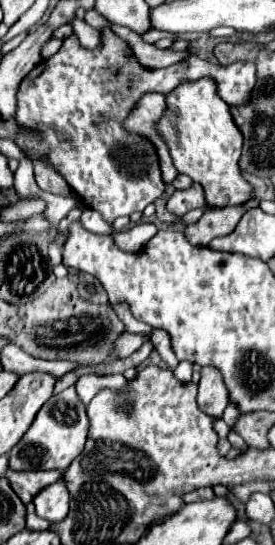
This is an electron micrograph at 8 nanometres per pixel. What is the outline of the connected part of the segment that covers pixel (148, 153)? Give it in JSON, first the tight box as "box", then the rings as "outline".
{"box":[16,30,256,224],"outline":[[[104,30],[102,34],[102,44],[94,50],[82,48],[76,36],[66,38],[54,56],[40,60],[40,64],[22,80],[22,86],[18,88],[16,120],[28,130],[42,132],[42,136],[20,136],[16,144],[28,158],[44,154],[66,178],[84,206],[100,212],[102,218],[112,224],[118,216],[142,212],[164,192],[154,146],[140,136],[112,126],[128,116],[144,92],[168,94],[184,78],[198,80],[202,76],[212,76],[218,82],[218,94],[226,104],[244,104],[256,82],[256,68],[252,62],[236,62],[224,68],[190,56],[190,62],[186,64],[148,70],[134,56],[126,56],[126,42],[120,36],[110,30]]]}

